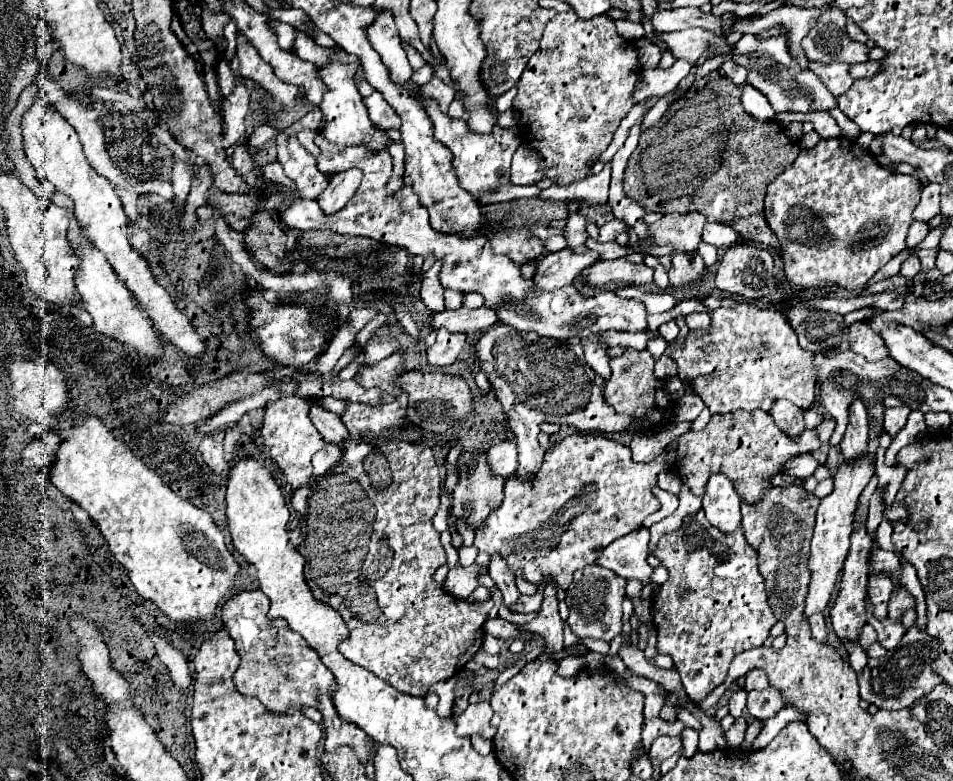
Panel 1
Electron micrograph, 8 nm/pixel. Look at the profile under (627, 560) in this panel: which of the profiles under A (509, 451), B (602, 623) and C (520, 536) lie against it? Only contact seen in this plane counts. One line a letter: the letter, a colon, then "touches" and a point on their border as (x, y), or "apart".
A: apart
B: touches (612, 571)
C: touches (614, 540)

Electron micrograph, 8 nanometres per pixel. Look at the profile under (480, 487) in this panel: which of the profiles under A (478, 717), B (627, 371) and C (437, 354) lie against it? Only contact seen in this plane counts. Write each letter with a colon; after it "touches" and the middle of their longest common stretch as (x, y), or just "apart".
A: apart
B: apart
C: apart

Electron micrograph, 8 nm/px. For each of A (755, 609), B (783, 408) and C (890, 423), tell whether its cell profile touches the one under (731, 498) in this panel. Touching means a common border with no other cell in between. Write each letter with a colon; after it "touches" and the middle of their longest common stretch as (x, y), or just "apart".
A: touches (717, 527)
B: apart
C: apart

